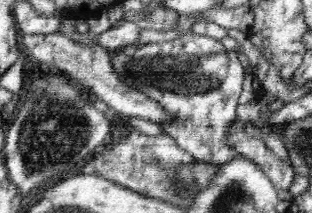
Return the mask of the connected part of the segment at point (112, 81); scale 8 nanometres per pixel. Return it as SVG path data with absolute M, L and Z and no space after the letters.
M65 33L32 34L24 35L24 49L42 63L44 67L50 67L62 72L69 78L72 85L82 87L88 95L102 100L112 111L123 113L132 117L142 117L152 123L166 123L170 121L170 112L164 110L162 104L150 99L146 94L122 83L120 76L114 70L110 55L112 50L84 44L74 44Z

